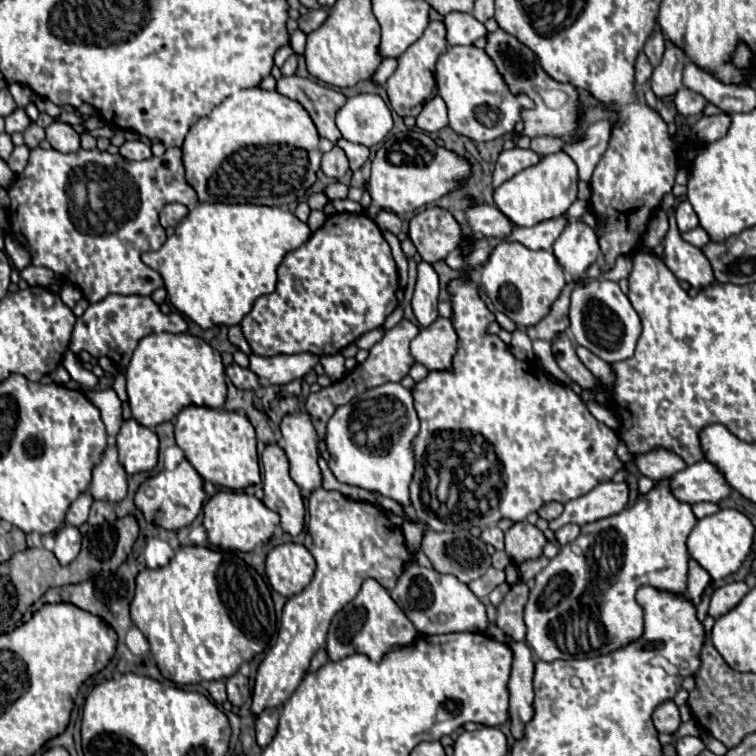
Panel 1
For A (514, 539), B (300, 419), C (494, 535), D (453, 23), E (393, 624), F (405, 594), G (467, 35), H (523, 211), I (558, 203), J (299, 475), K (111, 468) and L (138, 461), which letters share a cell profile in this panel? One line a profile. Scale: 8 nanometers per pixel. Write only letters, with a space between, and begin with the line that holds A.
A
B J
C
D G
E
F
H I
K
L

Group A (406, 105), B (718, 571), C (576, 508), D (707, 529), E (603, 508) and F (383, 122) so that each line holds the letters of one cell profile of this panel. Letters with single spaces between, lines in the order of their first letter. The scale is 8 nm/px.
A
B D
C E
F

